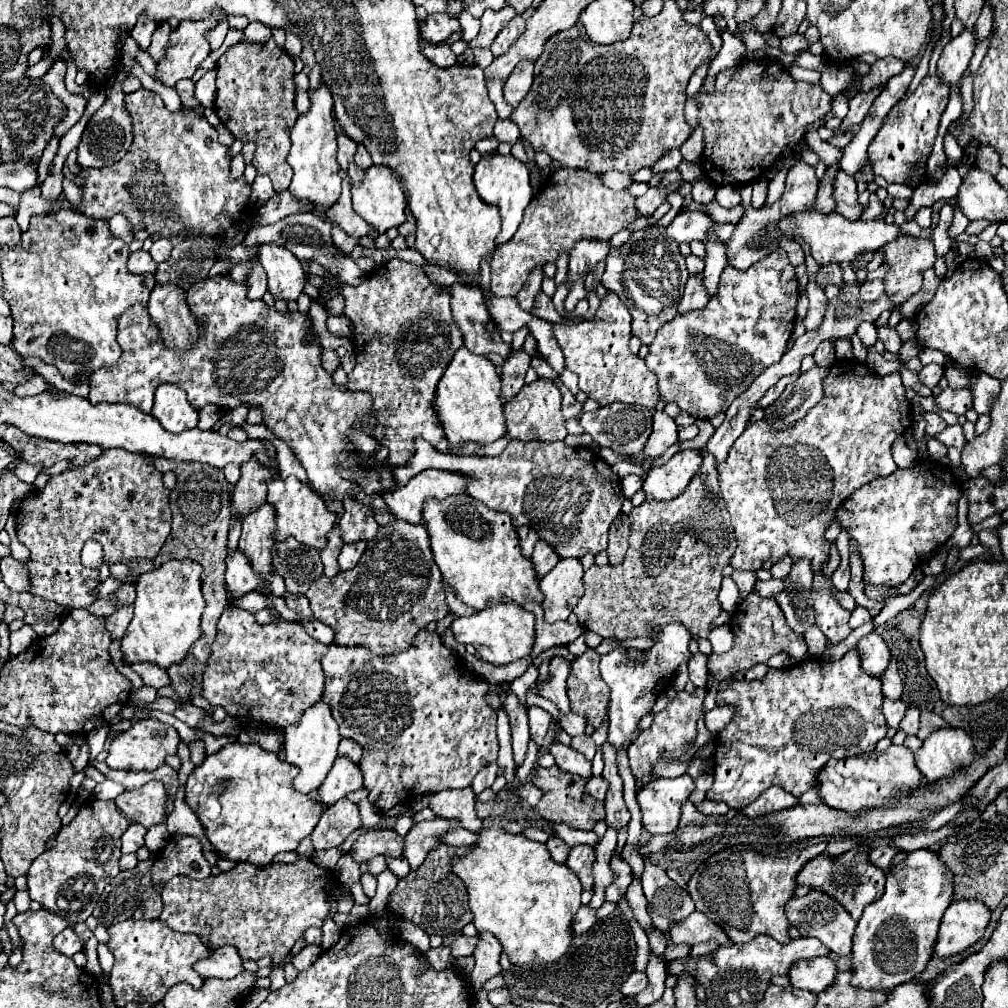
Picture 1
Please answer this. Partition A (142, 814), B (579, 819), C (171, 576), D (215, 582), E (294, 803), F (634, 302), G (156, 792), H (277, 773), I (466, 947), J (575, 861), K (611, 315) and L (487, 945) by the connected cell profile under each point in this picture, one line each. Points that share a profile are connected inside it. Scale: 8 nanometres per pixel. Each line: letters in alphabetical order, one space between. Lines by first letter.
A G
B
C
D
E H
F
I
J
K
L

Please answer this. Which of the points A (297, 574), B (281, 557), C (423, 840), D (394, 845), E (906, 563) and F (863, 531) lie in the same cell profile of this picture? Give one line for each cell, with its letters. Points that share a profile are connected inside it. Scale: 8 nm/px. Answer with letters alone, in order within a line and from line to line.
A B
C
D
E F

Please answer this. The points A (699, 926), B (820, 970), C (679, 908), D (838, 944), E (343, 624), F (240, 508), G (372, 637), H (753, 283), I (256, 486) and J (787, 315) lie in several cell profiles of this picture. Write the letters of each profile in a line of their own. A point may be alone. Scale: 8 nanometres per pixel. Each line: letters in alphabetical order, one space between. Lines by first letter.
A
B
C
D
E G
F I
H J

